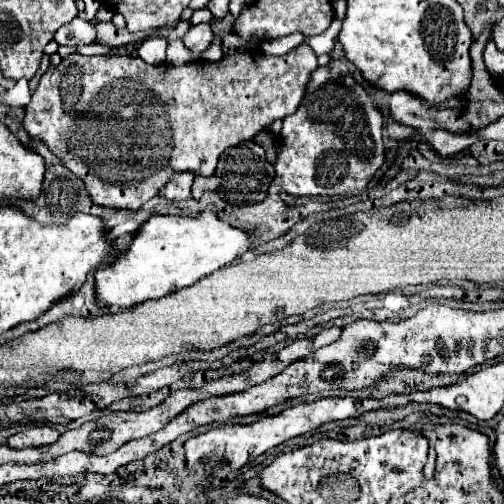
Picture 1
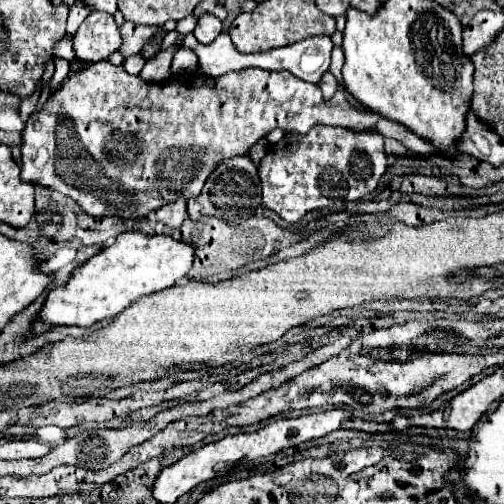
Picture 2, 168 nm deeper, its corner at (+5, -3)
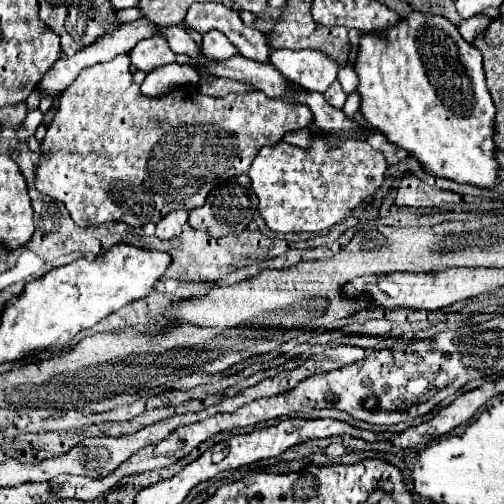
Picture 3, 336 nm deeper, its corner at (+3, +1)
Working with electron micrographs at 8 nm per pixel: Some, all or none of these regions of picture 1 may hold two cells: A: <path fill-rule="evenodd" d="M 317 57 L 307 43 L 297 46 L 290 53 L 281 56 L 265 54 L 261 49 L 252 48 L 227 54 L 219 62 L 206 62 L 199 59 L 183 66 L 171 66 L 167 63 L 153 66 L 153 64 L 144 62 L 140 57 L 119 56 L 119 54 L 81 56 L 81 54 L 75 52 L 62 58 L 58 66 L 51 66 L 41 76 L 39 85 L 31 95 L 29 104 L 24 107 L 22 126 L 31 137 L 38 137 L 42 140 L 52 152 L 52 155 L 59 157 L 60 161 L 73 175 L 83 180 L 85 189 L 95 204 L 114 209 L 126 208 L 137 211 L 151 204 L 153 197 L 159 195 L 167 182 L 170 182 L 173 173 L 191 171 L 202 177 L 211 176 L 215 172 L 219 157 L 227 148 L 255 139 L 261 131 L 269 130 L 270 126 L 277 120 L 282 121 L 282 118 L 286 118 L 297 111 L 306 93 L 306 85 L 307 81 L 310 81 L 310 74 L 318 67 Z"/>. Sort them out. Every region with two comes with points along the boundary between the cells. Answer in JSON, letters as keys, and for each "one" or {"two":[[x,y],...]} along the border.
{"A":"one"}

